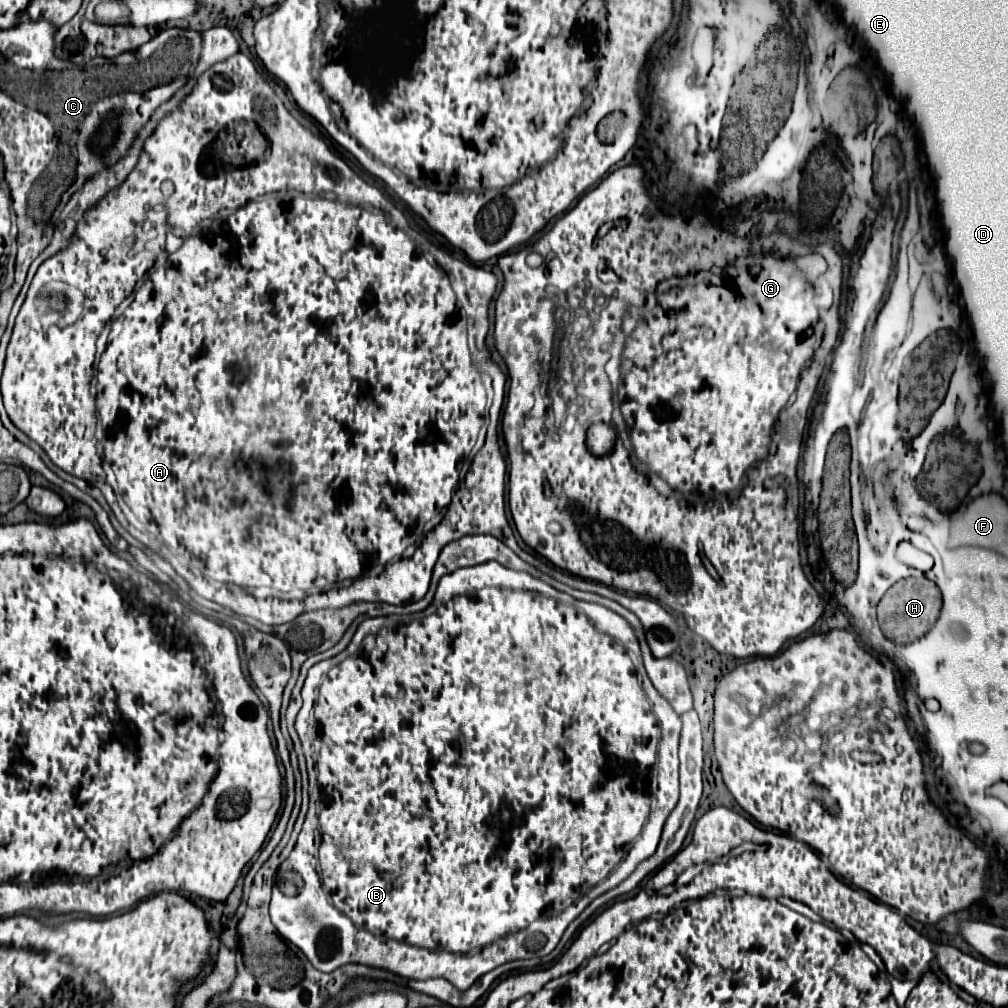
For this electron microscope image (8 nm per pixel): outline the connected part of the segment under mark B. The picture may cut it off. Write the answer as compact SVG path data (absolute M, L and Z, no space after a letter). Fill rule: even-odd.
M496 561L478 565L478 567L466 567L462 571L454 571L450 575L444 575L438 583L438 591L432 599L432 603L420 611L420 613L412 613L412 615L386 615L386 617L374 617L374 619L364 619L350 645L338 653L332 659L320 661L314 667L310 667L308 677L304 681L302 687L302 699L304 705L300 709L300 715L296 717L296 731L300 737L304 755L306 758L306 766L309 778L309 807L306 814L304 824L296 841L294 851L290 853L290 857L278 867L276 873L276 881L274 881L274 891L272 891L272 901L270 901L270 917L274 927L278 929L278 933L288 939L290 943L294 943L306 957L308 961L324 973L330 973L346 963L366 963L372 967L380 967L380 969L388 969L392 973L398 973L402 977L410 977L410 979L430 979L430 977L444 977L448 979L454 987L458 987L460 991L466 991L472 987L472 983L482 977L484 973L496 969L502 963L508 961L516 961L516 959L532 959L532 957L544 957L548 955L560 941L564 929L602 893L614 889L616 885L620 885L644 859L652 857L660 835L662 835L662 827L666 817L670 815L670 811L676 807L679 800L679 742L682 730L682 720L680 715L676 715L672 711L672 707L660 699L660 695L656 693L656 713L650 707L650 701L646 699L646 695L650 695L650 691L656 691L654 685L650 681L647 673L642 675L642 683L646 683L646 691L642 687L642 683L638 683L638 677L634 675L634 663L638 663L638 667L644 667L642 652L637 637L634 637L632 626L624 617L616 614L610 609L595 604L594 601L576 601L574 597L556 591L554 587L550 587L548 583L544 583L538 577L532 577L524 571L516 571L516 569L508 569L504 565L498 565Z

